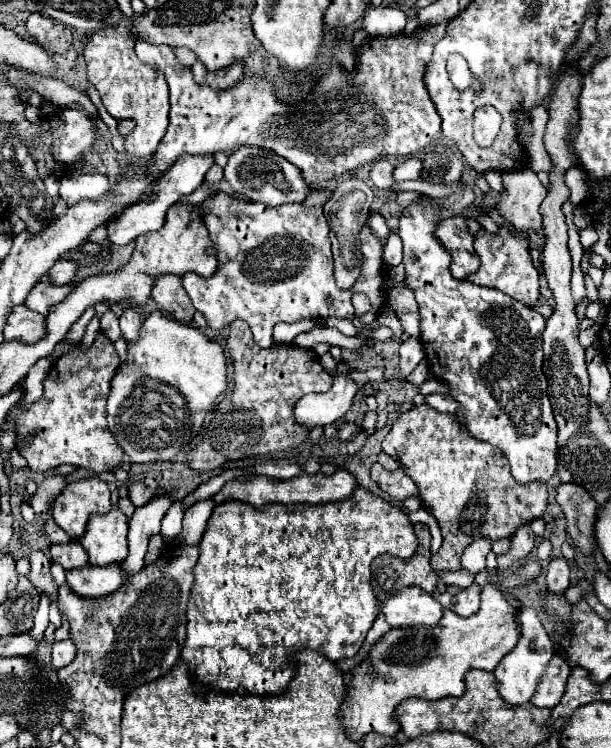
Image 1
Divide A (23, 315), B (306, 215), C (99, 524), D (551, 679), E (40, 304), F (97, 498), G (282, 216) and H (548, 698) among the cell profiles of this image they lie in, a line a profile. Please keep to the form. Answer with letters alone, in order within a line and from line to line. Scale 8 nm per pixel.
A
B G
C
D H
E
F

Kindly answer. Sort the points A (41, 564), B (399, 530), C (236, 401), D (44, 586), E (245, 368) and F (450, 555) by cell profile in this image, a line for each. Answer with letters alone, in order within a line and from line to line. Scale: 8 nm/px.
A D
B
C E
F

